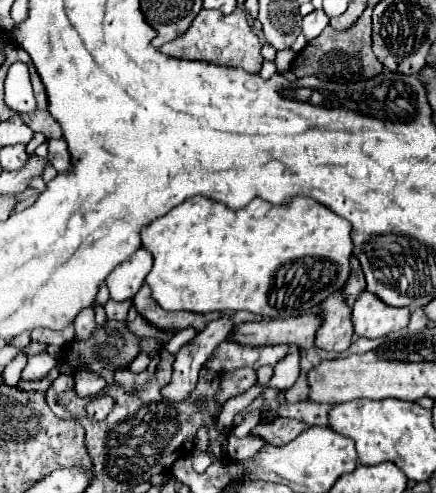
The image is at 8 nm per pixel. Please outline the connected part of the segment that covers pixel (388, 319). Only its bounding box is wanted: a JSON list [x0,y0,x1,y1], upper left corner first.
[352,291,410,339]

